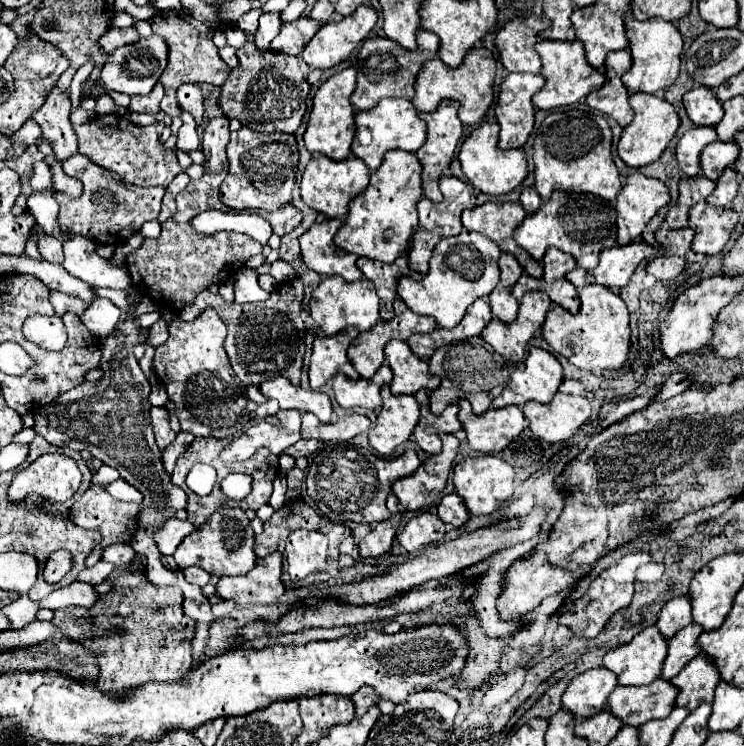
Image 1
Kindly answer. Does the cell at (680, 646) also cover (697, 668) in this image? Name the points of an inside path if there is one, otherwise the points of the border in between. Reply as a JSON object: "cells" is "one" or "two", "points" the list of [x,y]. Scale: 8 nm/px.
{"cells":"two","points":[[670,681],[694,657],[701,654]]}

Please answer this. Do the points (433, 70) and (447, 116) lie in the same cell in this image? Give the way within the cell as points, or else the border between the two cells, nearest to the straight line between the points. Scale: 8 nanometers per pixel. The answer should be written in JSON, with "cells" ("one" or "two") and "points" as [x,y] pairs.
{"cells":"two","points":[[419,112],[429,113],[436,110],[440,101],[444,99],[457,101],[459,103],[458,117],[464,127]]}

